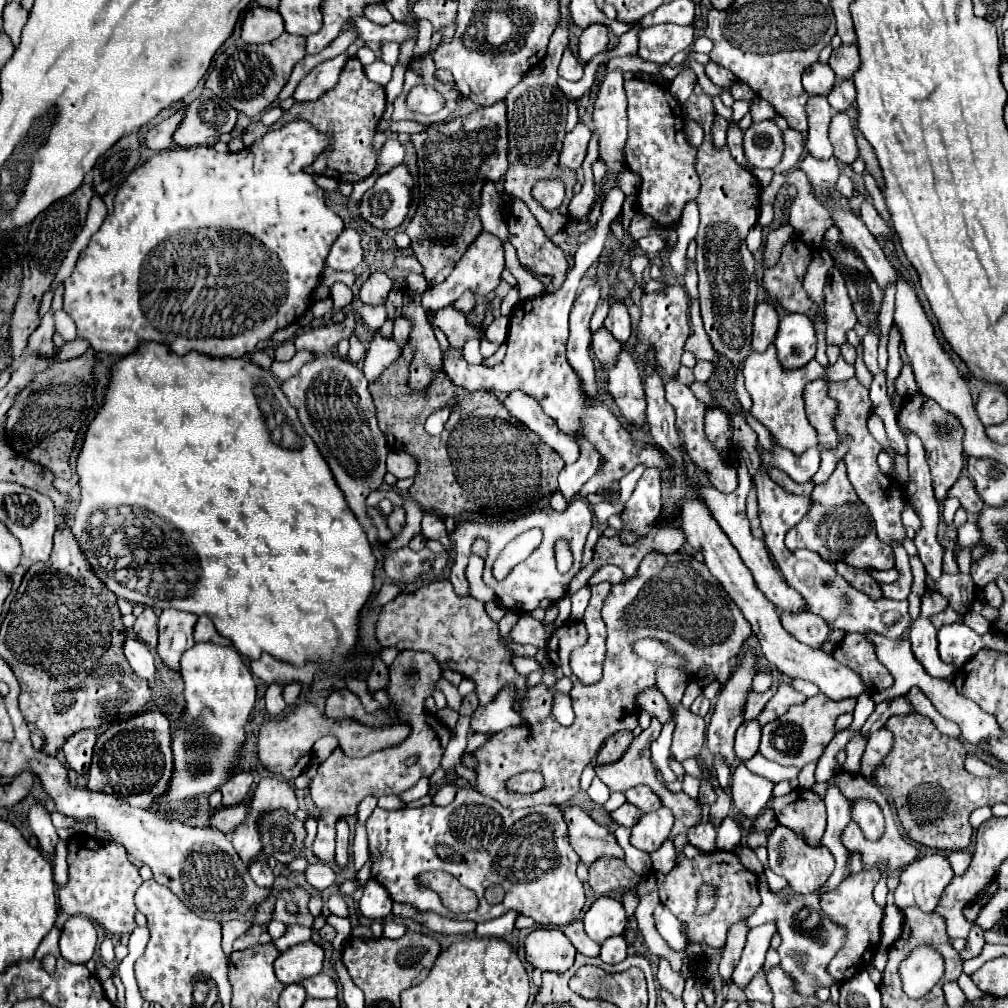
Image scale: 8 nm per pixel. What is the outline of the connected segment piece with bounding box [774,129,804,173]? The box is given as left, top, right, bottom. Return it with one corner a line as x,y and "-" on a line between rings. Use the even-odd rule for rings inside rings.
786,129
784,131
784,143
786,143
784,157
782,157
780,165
774,169
774,173
786,173
786,171
794,169
800,163
800,157
804,153
804,139
798,131

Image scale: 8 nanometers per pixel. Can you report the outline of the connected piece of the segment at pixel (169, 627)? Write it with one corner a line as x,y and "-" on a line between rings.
168,609
162,611
158,629
160,629
160,641
158,641
158,657
162,663
172,669
174,673
180,673
180,657
184,651
188,651
194,645
192,631
198,617
186,611

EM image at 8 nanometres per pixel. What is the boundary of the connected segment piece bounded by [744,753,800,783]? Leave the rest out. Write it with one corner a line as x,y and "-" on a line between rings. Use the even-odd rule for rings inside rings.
760,753
754,755
750,761
744,761
746,767
750,767
750,771
756,771
758,775
764,775
768,779
772,779
774,783
782,781
782,779
796,779
800,769
797,767
782,767
778,763
766,761

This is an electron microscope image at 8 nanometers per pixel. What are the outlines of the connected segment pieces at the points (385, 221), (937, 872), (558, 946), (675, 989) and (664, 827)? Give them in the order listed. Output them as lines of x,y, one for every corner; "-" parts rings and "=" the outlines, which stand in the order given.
404,165
380,175
364,193
358,213
376,229
396,229
408,215
412,177
=
944,855
920,857
904,867
894,893
895,904
898,908
916,906
925,913
932,912
952,877
954,871
=
534,929
524,939
526,959
540,971
564,973
572,967
576,949
560,929
=
667,961
659,963
657,979
662,988
672,993
675,997
682,997
686,980
680,971
673,971
=
660,807
654,813
646,813
632,827
630,843
644,853
654,853
668,839
672,823
674,823
672,811
668,811
666,807

